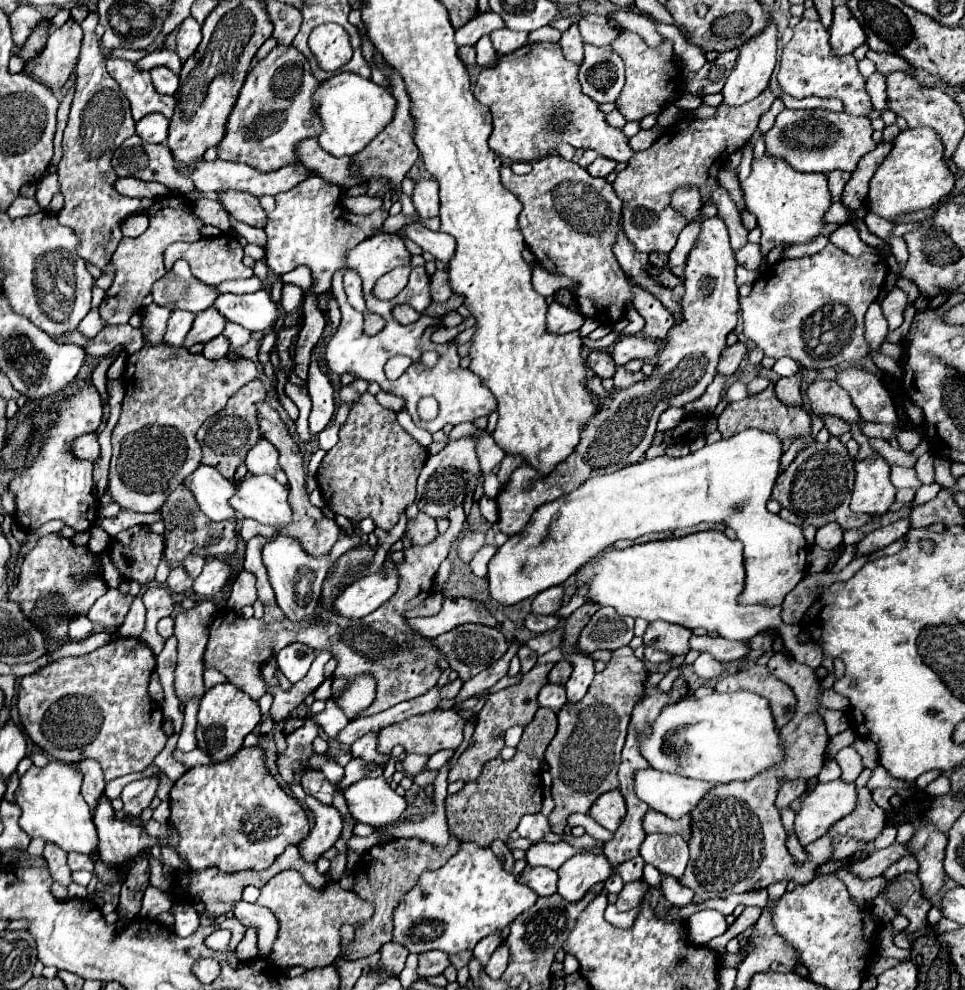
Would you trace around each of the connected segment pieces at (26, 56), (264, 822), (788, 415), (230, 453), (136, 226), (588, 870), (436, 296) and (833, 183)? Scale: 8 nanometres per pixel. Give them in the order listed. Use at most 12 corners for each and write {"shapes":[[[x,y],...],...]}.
{"shapes":[[[44,18],[30,40],[16,50],[22,60],[34,60],[46,48],[50,18]],[[258,748],[170,792],[190,868],[264,870],[310,832]],[[772,384],[732,402],[718,418],[730,438],[746,428],[794,440],[810,432],[810,414],[788,406]],[[260,380],[236,392],[196,438],[202,464],[232,480],[260,442]],[[130,214],[122,234],[136,238],[148,228],[144,214]],[[580,852],[558,868],[558,894],[576,904],[612,876],[602,854]],[[438,270],[430,280],[434,302],[446,302],[452,292],[448,272]],[[834,170],[828,174],[832,196],[840,196],[850,172]]]}

